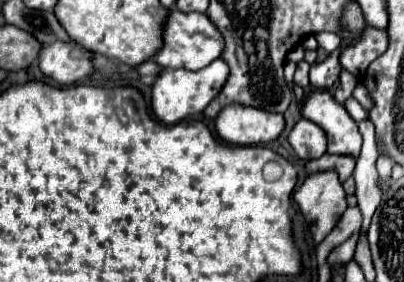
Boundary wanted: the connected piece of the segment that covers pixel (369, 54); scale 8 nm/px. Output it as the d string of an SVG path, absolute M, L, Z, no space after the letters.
M365 26L363 38L341 51L341 65L353 76L367 72L367 66L387 50L387 32Z

